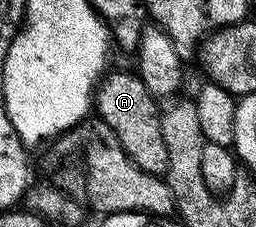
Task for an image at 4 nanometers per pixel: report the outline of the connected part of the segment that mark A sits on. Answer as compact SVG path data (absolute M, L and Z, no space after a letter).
M115 71L109 75L98 84L93 95L93 107L96 112L99 110L99 115L103 118L102 126L119 140L124 153L141 170L150 175L166 176L169 153L165 149L159 124L161 111L158 106L155 108L156 96L151 94L138 74L131 72L130 75L127 71Z

